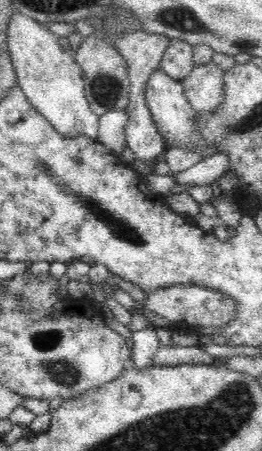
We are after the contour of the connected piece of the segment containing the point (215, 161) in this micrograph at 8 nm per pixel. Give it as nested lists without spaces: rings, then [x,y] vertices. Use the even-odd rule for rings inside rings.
[[[216,153],[212,157],[202,160],[196,165],[186,169],[186,171],[173,174],[169,172],[170,176],[176,178],[176,184],[188,185],[188,183],[195,183],[196,185],[211,185],[218,177],[223,175],[231,165],[230,157],[225,153]]]

